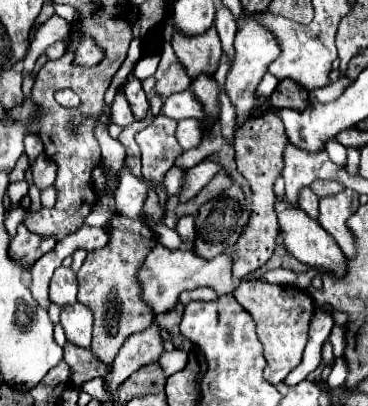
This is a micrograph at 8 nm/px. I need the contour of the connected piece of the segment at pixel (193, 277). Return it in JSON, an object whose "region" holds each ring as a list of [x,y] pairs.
{"region":[[[157,245],[151,249],[151,253],[145,257],[143,265],[137,269],[137,285],[139,285],[139,297],[145,307],[151,309],[153,315],[161,315],[171,311],[177,301],[179,293],[187,289],[197,289],[197,287],[213,287],[215,291],[227,295],[235,291],[235,281],[231,277],[231,255],[219,255],[215,259],[201,259],[195,255],[195,251],[189,251],[185,247],[179,249],[167,249],[163,245]]]}

